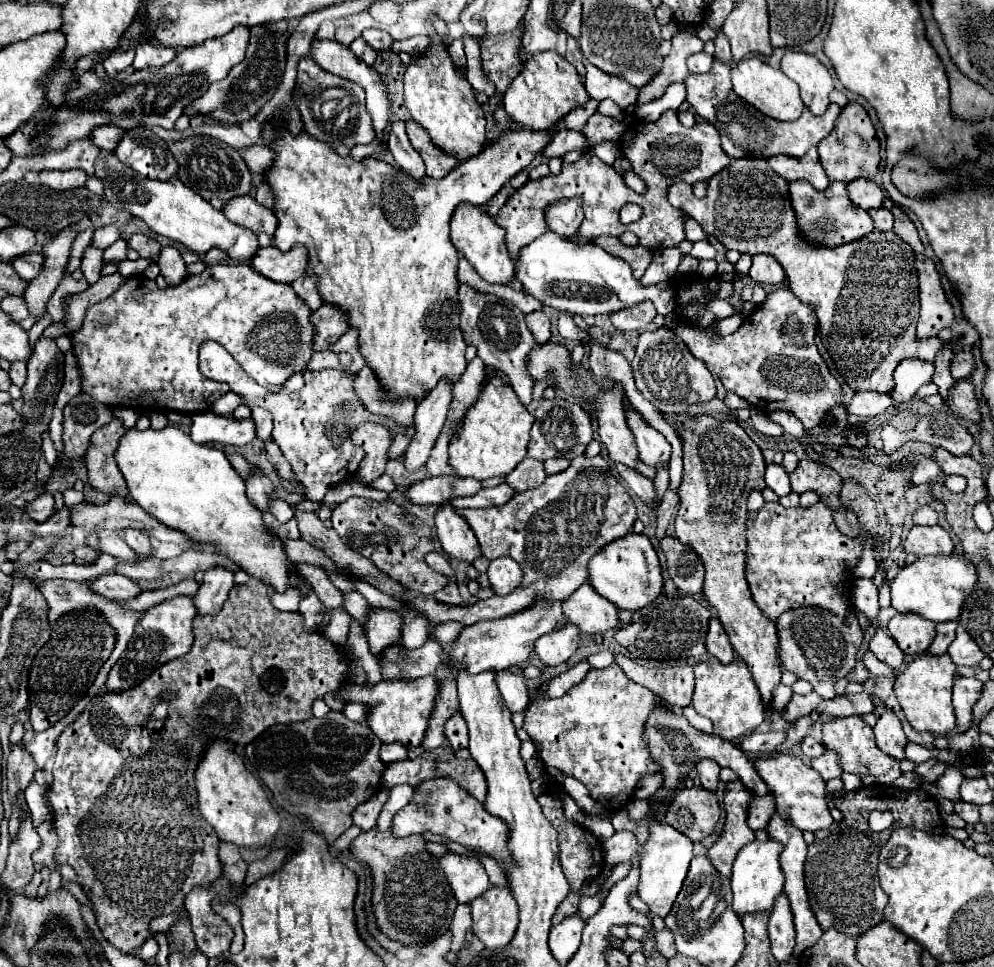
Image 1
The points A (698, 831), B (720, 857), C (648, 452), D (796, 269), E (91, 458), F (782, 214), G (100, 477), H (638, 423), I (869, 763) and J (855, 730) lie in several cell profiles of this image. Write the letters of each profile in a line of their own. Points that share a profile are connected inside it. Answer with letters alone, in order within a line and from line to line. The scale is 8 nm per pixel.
A
B
C H
D F
E G
I J

